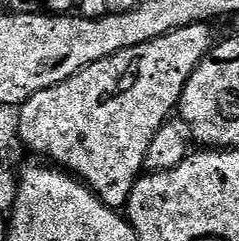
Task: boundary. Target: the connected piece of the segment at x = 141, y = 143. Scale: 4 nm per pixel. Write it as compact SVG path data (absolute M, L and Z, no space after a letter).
M207 23L181 27L169 35L161 35L149 43L141 43L141 47L129 47L125 51L117 51L117 55L109 55L105 59L94 61L91 65L86 65L81 71L77 71L69 79L62 81L60 85L54 85L48 89L37 91L29 100L23 102L21 108L18 110L18 113L20 112L19 137L23 140L24 147L27 148L29 152L36 153L36 155L39 156L36 158L46 159L52 166L74 175L78 180L82 181L88 189L94 191L99 196L99 199L106 203L111 209L116 211L122 210L124 206L126 206L136 181L139 180L141 174L144 172L145 151L149 151L149 143L153 143L153 135L157 135L159 128L176 112L179 97L183 93L185 83L191 78L195 68L203 62L204 57L206 57L213 48L211 28L212 26Z

